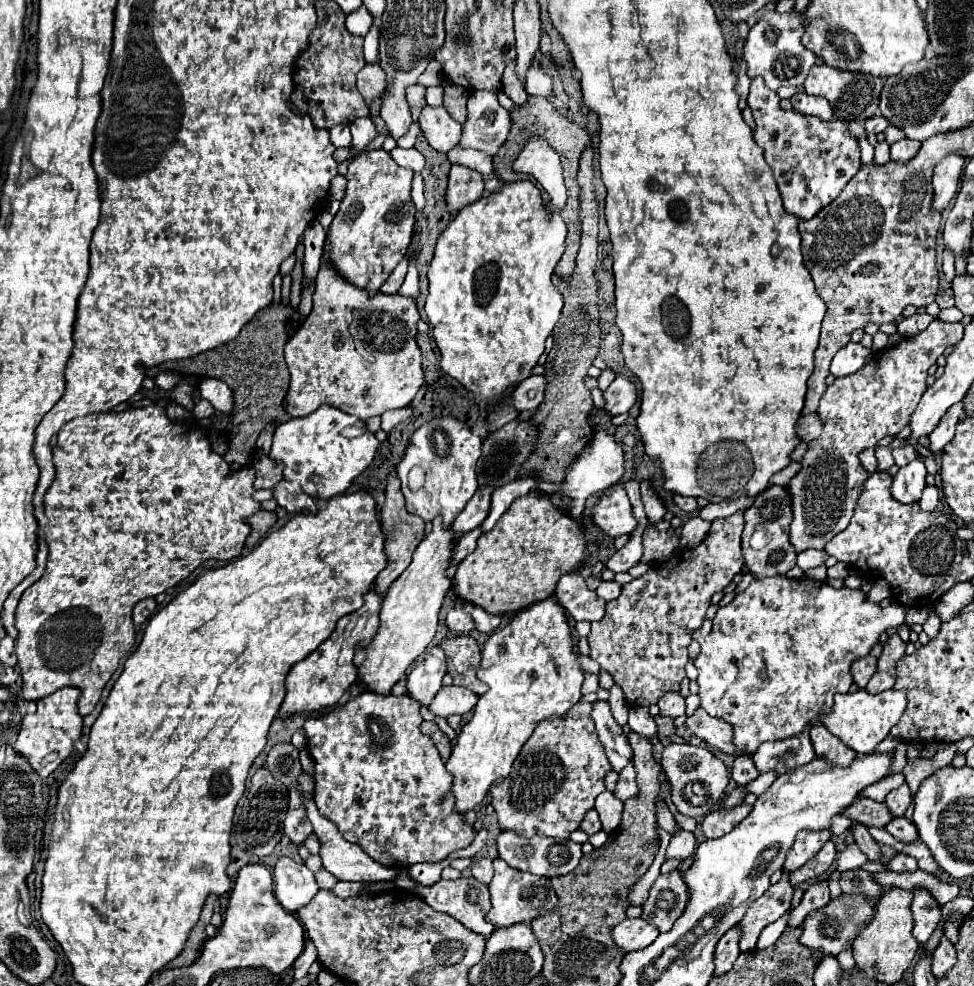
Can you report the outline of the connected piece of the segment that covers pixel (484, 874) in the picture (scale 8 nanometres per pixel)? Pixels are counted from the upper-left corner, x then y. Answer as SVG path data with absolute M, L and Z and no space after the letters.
M480 858L478 862L472 864L472 876L476 880L482 880L484 884L490 884L492 876L494 876L494 868L492 868L492 860L490 858Z

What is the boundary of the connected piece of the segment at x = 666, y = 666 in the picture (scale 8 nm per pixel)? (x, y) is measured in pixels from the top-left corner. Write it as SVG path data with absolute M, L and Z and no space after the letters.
M736 512L728 518L718 518L712 522L712 528L704 542L692 550L678 550L670 560L652 564L648 572L640 578L622 586L622 592L616 600L606 604L606 614L600 622L592 624L592 632L588 634L590 658L606 670L614 682L622 688L624 698L630 706L652 706L666 692L678 692L680 682L686 676L684 666L688 662L688 644L692 642L692 632L702 626L706 620L706 610L710 606L710 598L716 592L722 592L732 578L742 570L742 546L740 536L744 530L744 512Z

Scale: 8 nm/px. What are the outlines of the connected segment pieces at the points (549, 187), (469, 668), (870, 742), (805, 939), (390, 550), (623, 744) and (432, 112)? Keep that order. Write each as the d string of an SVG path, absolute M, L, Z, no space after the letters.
M528 140L526 148L514 162L516 172L534 176L548 194L548 208L560 212L568 202L568 188L564 186L560 156L544 140Z
M472 636L446 638L438 644L446 652L448 674L454 678L456 686L470 688L474 694L484 694L488 688L476 678L480 666L480 648Z
M866 690L834 694L832 712L828 716L822 716L822 724L854 752L870 754L888 736L890 728L900 720L906 710L906 704L906 694L900 690L886 690L880 694L868 694Z
M840 894L840 898L836 898L834 902L828 902L824 908L812 912L804 922L802 922L802 944L808 946L810 950L820 950L824 956L826 954L834 954L838 956L840 950L844 950L852 940L854 936L868 924L868 920L872 918L872 912L874 912L874 904L876 902L870 902L866 900L862 894L856 894L856 896L850 896L850 894Z
M392 472L388 476L388 486L386 486L386 502L382 506L382 530L386 534L386 556L388 556L388 566L378 574L376 578L376 592L382 596L390 584L408 568L408 564L412 562L412 554L416 550L416 546L422 542L424 538L424 520L418 520L418 516L410 516L410 512L406 512L404 508L404 496L400 492L400 484L396 478L396 472Z
M596 700L596 702L592 702L592 706L594 706L594 710L590 712L590 718L596 724L598 740L602 742L612 768L616 772L620 772L628 764L628 760L632 758L632 748L630 748L622 728L612 718L610 704L604 700Z
M424 106L420 114L420 128L428 144L440 152L448 152L460 140L462 126L446 112L446 108Z

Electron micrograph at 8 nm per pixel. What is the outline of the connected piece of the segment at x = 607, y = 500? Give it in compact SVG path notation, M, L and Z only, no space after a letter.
M614 488L612 492L604 494L600 502L594 506L592 518L608 536L614 538L630 534L636 528L632 506L624 488Z

